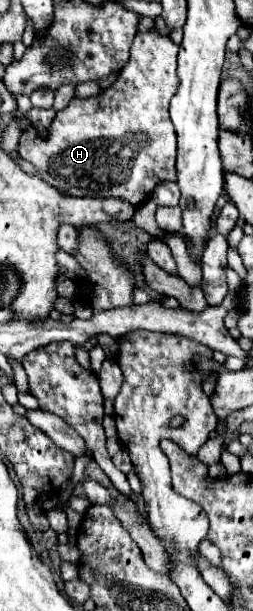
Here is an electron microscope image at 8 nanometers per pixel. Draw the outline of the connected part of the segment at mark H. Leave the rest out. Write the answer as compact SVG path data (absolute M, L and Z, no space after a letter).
M156 31L138 33L130 49L130 61L124 65L114 85L96 97L74 97L66 109L56 113L54 121L46 129L46 137L40 137L36 127L30 127L24 137L20 137L20 153L24 153L24 161L38 169L42 181L56 189L64 189L68 195L122 197L132 205L146 203L158 183L176 181L176 129L172 129L172 121L168 117L170 99L180 85L176 75L176 57L178 45L172 43L170 37L160 37Z

